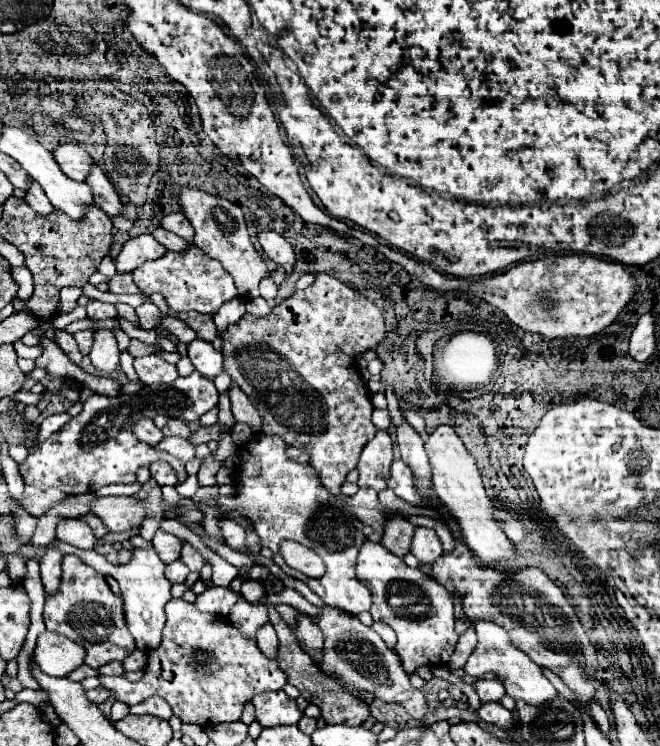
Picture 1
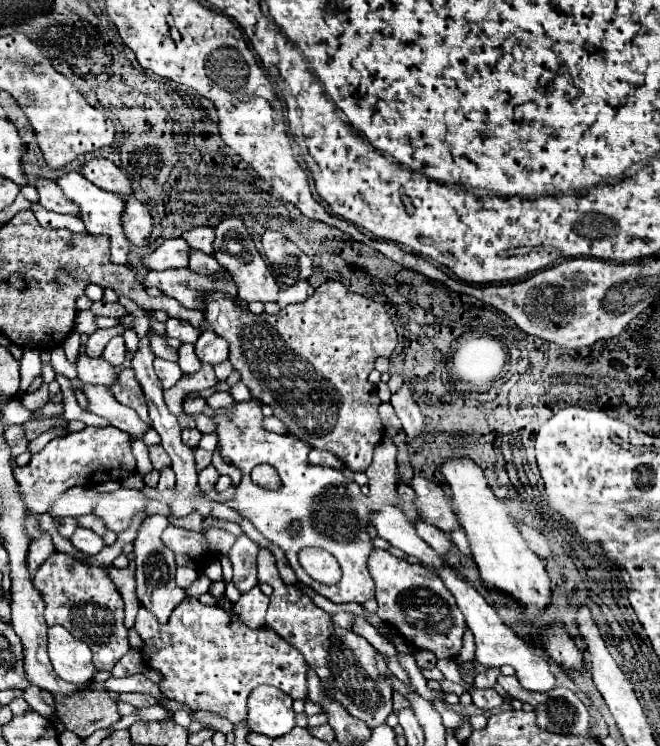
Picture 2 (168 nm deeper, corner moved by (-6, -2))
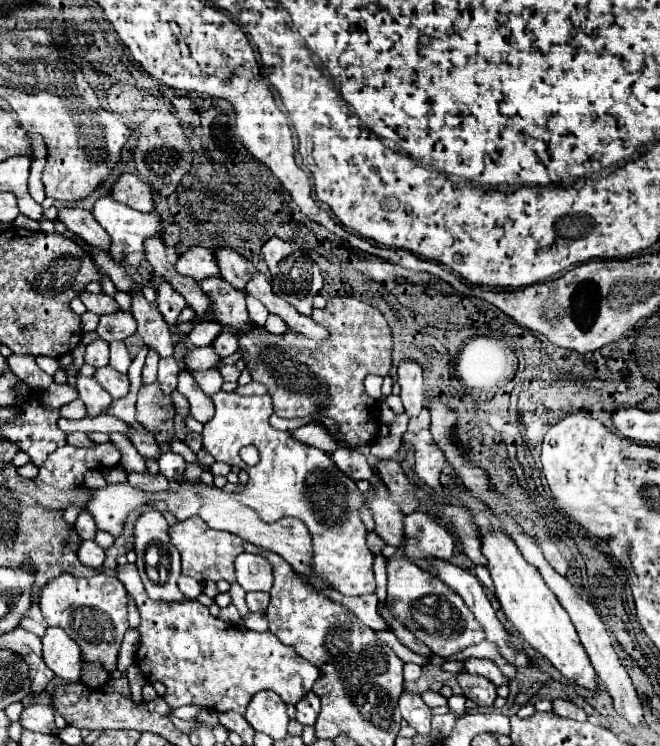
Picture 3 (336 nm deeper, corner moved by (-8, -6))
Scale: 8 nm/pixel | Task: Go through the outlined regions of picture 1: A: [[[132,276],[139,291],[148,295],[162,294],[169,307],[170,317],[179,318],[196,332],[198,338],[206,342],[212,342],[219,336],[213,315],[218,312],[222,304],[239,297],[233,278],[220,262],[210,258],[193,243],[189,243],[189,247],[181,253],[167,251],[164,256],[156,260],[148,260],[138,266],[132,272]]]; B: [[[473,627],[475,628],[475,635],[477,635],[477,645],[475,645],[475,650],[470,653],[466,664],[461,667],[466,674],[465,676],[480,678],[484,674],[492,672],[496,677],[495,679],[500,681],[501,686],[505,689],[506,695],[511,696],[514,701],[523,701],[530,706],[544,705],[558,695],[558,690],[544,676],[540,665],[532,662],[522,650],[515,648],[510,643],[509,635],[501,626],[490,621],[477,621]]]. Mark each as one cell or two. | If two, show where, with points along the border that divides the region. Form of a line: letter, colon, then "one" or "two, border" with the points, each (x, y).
A: two, border (169, 310), (171, 309), (175, 312), (192, 310), (212, 315)
B: one

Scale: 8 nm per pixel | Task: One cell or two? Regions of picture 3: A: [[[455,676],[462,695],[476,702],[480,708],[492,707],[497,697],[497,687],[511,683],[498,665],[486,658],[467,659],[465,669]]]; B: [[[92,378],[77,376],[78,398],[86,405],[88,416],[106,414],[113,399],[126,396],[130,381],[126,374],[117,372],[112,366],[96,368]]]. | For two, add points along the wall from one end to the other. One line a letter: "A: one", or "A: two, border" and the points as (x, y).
A: two, border (464, 669), (485, 677), (496, 687)
B: two, border (93, 376), (93, 379), (113, 398)

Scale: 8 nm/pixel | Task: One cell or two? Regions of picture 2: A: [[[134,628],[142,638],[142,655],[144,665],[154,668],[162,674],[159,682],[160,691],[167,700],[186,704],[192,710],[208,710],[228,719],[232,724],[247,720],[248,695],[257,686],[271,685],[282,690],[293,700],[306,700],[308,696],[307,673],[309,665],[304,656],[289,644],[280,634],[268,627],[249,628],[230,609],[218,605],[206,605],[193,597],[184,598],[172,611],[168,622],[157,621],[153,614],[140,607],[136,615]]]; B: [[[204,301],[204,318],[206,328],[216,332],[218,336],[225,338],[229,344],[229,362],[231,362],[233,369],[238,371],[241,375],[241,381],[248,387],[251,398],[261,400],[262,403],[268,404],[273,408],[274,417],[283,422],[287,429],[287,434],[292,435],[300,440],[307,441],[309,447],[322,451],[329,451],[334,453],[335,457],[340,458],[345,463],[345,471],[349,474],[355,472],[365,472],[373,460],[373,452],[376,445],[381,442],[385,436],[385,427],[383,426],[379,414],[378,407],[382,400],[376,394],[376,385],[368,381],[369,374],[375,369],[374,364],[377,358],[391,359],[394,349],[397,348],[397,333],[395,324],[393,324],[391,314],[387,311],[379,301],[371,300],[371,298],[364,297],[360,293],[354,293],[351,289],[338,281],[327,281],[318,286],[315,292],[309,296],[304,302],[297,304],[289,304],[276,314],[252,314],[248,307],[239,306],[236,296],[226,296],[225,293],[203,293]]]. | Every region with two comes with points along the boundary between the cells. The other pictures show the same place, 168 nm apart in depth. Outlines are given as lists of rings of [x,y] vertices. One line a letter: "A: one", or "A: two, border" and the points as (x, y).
A: one
B: one

